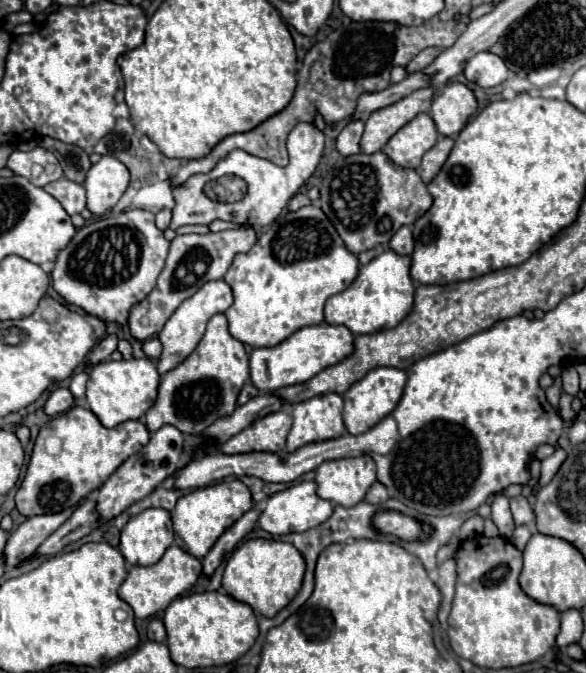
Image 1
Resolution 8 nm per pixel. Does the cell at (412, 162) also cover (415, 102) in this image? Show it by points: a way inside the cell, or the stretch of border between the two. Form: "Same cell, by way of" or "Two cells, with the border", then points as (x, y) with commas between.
Two cells, with the border (383, 150), (384, 145), (406, 123), (412, 121), (418, 113), (430, 113)

